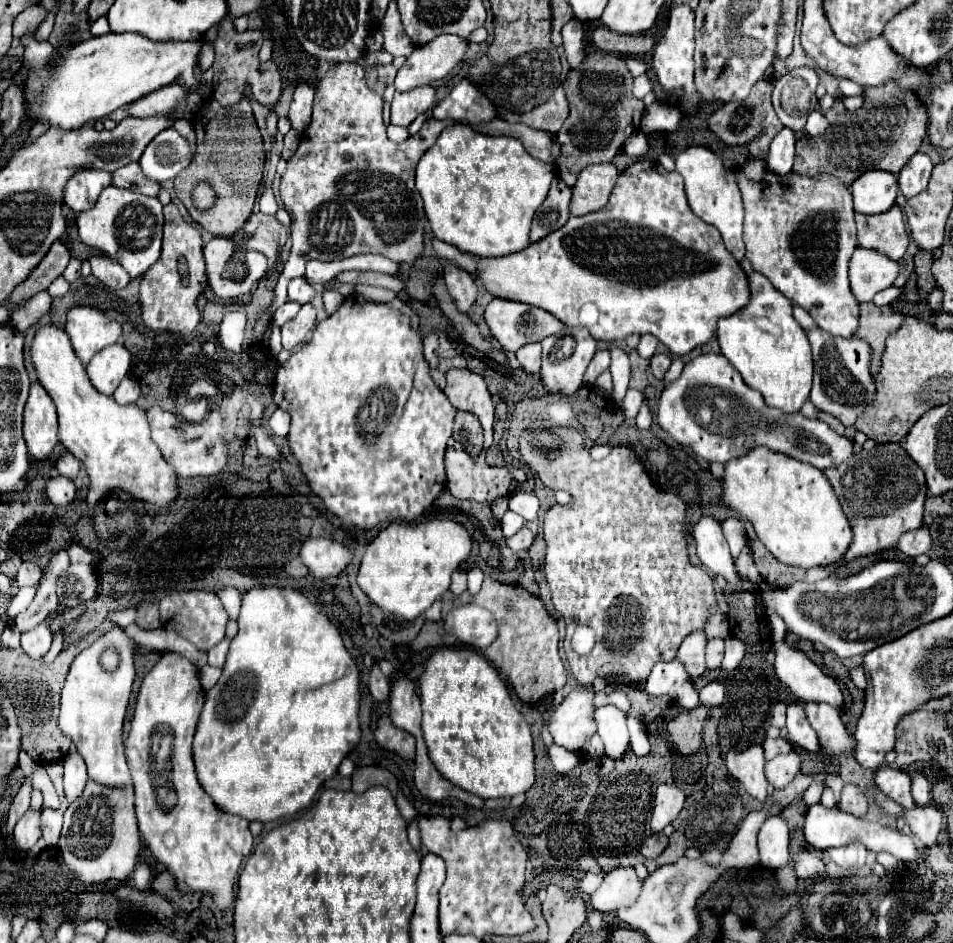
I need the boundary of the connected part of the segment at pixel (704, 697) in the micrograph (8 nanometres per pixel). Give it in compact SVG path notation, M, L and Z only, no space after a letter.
M712 681L700 691L700 703L706 703L706 707L720 707L726 699L726 689L722 683Z

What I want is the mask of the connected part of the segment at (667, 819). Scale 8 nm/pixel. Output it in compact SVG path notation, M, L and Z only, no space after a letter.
M660 783L654 795L654 809L650 817L650 827L654 833L660 833L666 825L670 825L684 807L684 793L676 785Z

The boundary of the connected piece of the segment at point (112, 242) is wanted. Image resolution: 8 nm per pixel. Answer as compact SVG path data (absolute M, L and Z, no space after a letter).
M106 187L98 197L98 203L78 215L78 233L80 239L104 251L112 259L120 261L120 265L128 271L130 279L138 279L152 263L158 261L162 251L162 203L156 197L146 197L142 193L134 193L120 187Z

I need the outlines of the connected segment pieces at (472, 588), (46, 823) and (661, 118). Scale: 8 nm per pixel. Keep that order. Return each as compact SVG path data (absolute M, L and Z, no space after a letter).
M470 569L470 571L468 571L468 591L470 591L472 595L480 591L482 579L484 579L484 573L482 573L480 569Z
M44 807L42 813L42 837L46 841L46 845L54 847L60 839L60 831L62 831L62 809L52 811L48 807Z
M654 101L644 117L642 117L642 131L644 129L656 129L656 131L674 131L678 121L682 119L682 113L676 105L664 105L660 101Z

